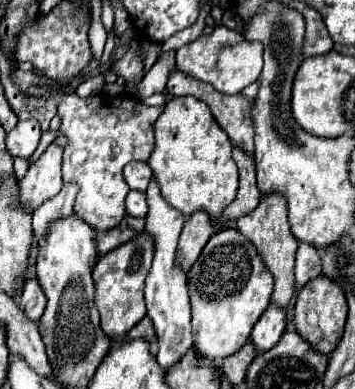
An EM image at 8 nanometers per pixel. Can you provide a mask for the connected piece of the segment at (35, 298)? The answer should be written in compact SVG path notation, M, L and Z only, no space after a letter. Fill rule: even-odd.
M28 279L26 281L26 287L24 287L24 293L20 297L20 303L18 303L24 311L24 315L30 319L30 321L38 321L44 313L44 307L46 307L46 297L42 293L42 289L38 287L38 281L36 279Z

